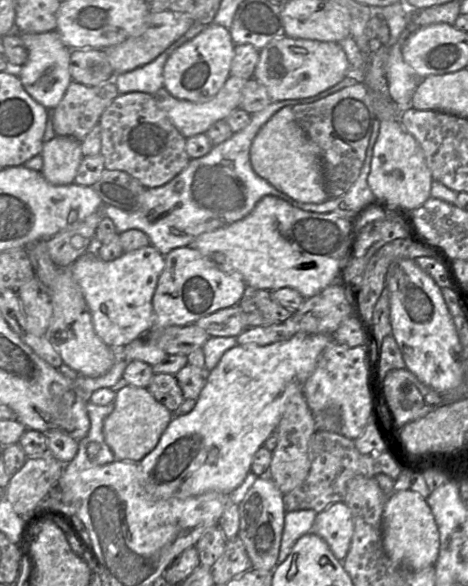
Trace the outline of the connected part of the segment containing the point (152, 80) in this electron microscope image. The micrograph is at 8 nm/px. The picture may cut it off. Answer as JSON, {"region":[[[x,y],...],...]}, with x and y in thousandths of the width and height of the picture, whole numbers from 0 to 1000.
{"region":[[[412,39],[404,51],[368,73],[348,90],[327,104],[282,121],[250,126],[244,140],[256,160],[276,157],[306,157],[327,162],[350,148],[348,118],[361,96],[387,77],[402,72],[444,43]]]}

